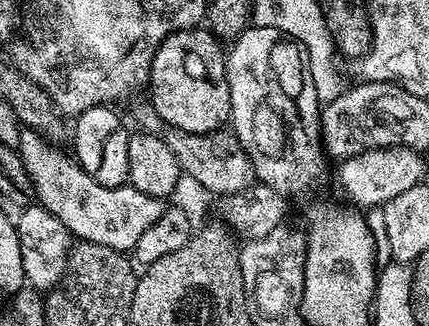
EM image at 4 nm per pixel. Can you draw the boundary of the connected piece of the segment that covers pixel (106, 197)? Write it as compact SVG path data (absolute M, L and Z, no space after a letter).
M22 131L19 151L23 166L33 182L33 189L39 204L53 214L55 218L59 218L60 222L63 222L67 230L78 241L95 242L99 246L111 246L116 252L128 253L135 246L135 242L139 242L143 230L147 230L147 226L159 222L159 218L165 213L166 205L158 197L143 194L138 188L132 186L108 188L99 182L95 182L95 178L91 178L91 174L84 172L81 165L68 151L65 153L61 146L46 140L38 132Z

